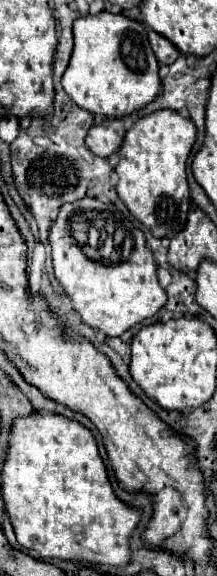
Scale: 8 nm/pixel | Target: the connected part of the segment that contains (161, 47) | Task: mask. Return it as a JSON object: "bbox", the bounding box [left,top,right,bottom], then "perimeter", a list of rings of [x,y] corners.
{"bbox":[149,30,179,66],"perimeter":[[[149,30],[149,42],[151,42],[151,48],[153,48],[159,64],[169,66],[169,64],[173,64],[179,58],[179,50],[167,38],[163,38],[161,34]]]}

